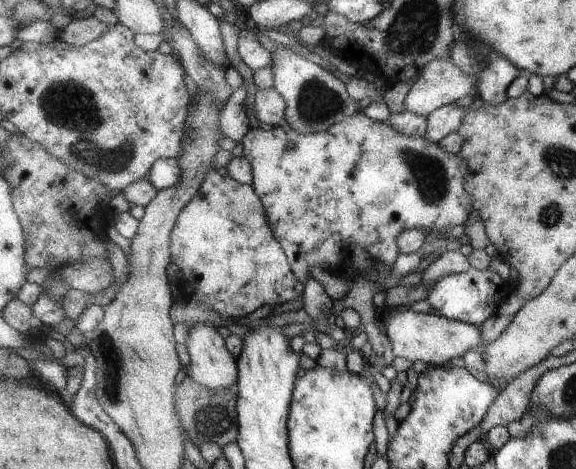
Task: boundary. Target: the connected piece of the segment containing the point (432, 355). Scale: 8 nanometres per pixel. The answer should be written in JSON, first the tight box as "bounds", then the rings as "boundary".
{"bounds":[380,309,489,367],"boundary":[[[411,309],[396,310],[391,312],[380,324],[393,343],[396,356],[411,362],[422,360],[433,367],[450,364],[451,358],[463,356],[467,350],[476,349],[483,354],[489,344],[483,344],[483,334],[478,326],[454,321],[437,313],[423,314]]]}

